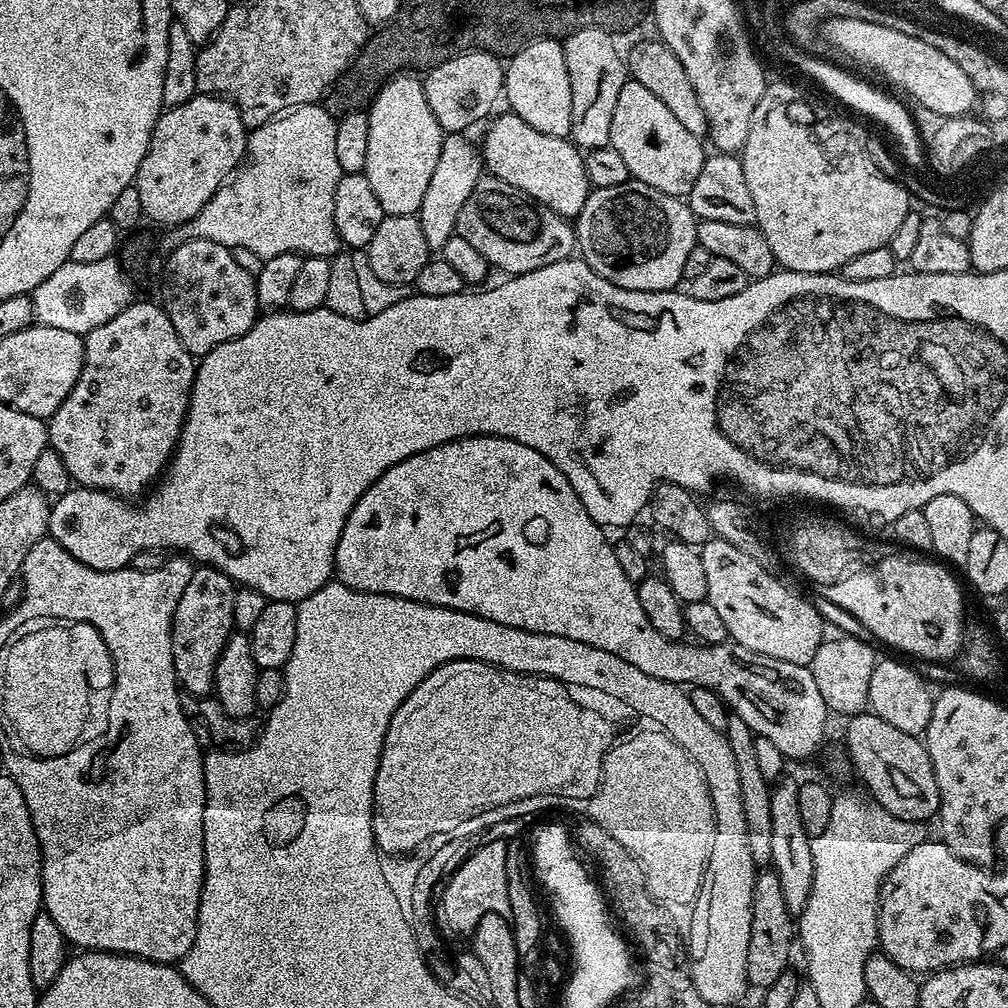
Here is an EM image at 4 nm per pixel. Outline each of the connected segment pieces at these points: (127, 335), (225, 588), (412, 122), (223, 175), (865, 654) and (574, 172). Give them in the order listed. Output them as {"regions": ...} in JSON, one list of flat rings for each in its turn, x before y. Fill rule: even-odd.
{"regions":[[[139,300,127,304,121,312,114,314,114,318,110,318,110,322,102,322,102,326,90,330,88,335,84,337,82,374,78,374,78,382,74,382,74,390,70,390,66,402,62,402,62,406,58,406,56,413,47,421,48,443,61,456,71,479,79,487,97,488,121,498,143,497,161,479,162,473,167,469,168,462,172,458,172,453,176,451,176,444,180,440,180,431,188,413,188,399,192,393,192,383,196,381,197,361,188,353,186,346,182,346,182,342,178,338,178,330,174,330,174,326,168,315,164,313,163,307,159,303,147,304,146,301]],[[207,566,193,567,190,582,180,589,172,619,172,657,177,685,189,696,213,695,218,658,234,631,232,615,237,591,237,585,224,572]],[[415,75,393,76,380,87,379,94,372,99,367,109,370,143,366,150,366,166,362,175,370,182,370,187,378,198,378,206,382,206,385,216,417,215,422,206,422,198,429,189,430,177,433,176,446,135,444,128,438,126,438,118,434,118,434,110,430,110,430,102,426,102,423,83,412,76]],[[197,94,182,102,182,106,161,112,150,138,150,146,146,150,146,158,142,158,142,166,138,166,134,185,138,190,138,198,142,201,145,217,160,224,159,226,175,226,193,220,198,210,202,210,202,206,206,206,212,195,241,167,247,150,246,125,235,104,225,97]],[[836,636,826,638,814,650,814,658,810,665,814,674,814,682,822,694,822,702,826,702,829,713,836,712,843,718,851,718,868,708,870,698,870,674,874,674,874,666,878,655,864,640,856,636]],[[511,110,504,113,488,128,482,143,483,167,489,177,514,186,532,200,554,210,554,214,575,218,586,206,590,191,581,149,571,139,554,134,542,134,534,126,526,126]]]}

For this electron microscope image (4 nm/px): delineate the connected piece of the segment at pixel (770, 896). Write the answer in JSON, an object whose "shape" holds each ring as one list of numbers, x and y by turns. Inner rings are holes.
{"shape":[[757,871,750,914,750,946,746,946,746,974,753,989,766,989,774,982,778,982,778,978,784,972,789,971,788,955,792,952,792,944,794,948,794,917,790,910,786,910,786,894,782,894,782,882,778,882,778,874,774,871]]}

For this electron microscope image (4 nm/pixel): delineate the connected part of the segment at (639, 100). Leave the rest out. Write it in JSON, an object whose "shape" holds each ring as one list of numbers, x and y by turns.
{"shape":[[631,78,625,79,614,106,614,122,610,122,610,147,618,150,626,162,631,179,654,186,654,190,662,190,662,194,687,197,706,159,706,151,700,144,703,144,701,137,685,130,646,86]]}

